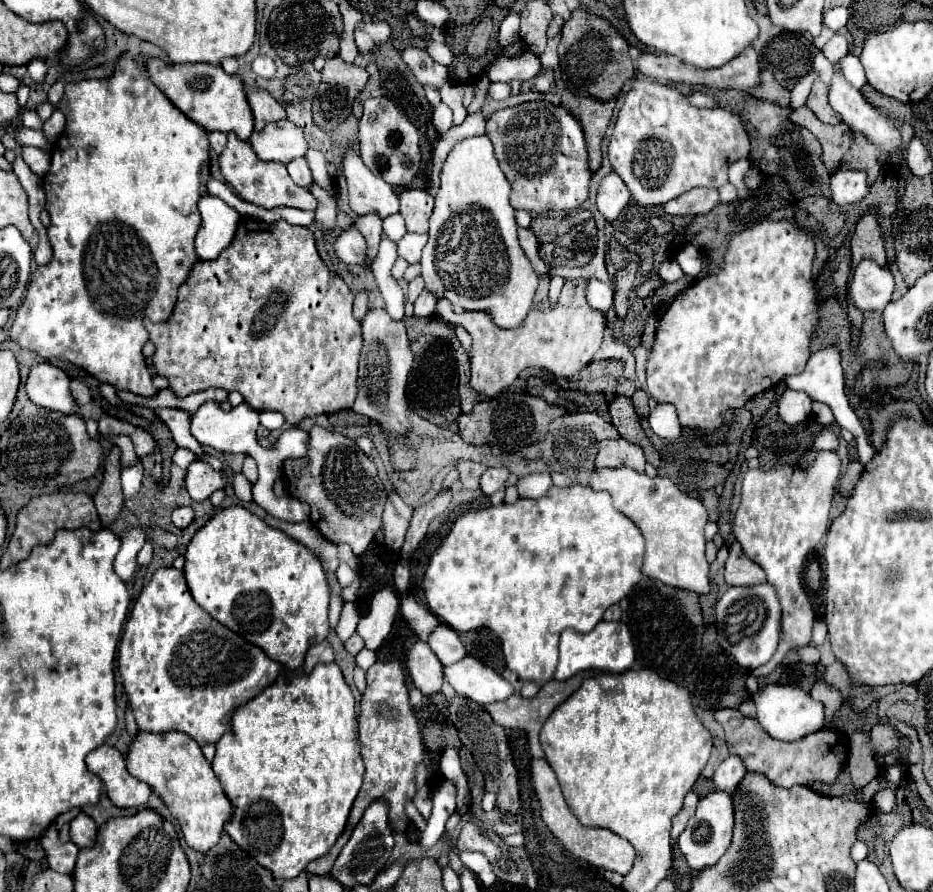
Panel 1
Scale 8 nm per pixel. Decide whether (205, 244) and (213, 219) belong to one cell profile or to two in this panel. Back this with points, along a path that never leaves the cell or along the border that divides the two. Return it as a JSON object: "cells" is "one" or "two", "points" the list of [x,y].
{"cells":"one","points":[[215,232]]}

